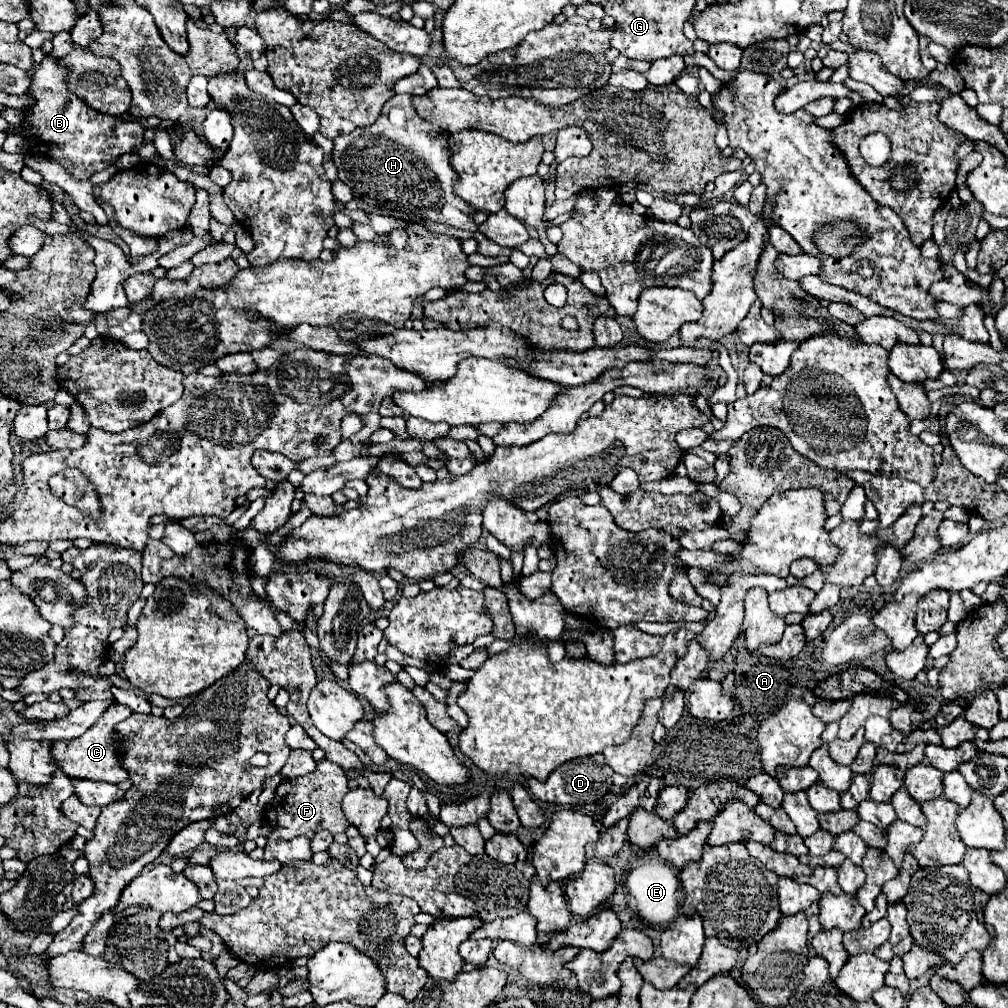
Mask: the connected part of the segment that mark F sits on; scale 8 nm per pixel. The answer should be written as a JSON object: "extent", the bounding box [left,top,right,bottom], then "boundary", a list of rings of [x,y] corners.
{"extent":[264,760,348,840],"boundary":[[[330,760],[316,762],[316,770],[298,776],[292,780],[282,780],[274,792],[274,798],[270,806],[264,810],[264,818],[270,826],[270,840],[292,840],[294,836],[306,836],[310,840],[310,834],[316,834],[320,830],[328,830],[330,834],[346,832],[348,820],[344,820],[340,802],[348,792],[346,786],[346,774],[338,764],[332,764]]]}

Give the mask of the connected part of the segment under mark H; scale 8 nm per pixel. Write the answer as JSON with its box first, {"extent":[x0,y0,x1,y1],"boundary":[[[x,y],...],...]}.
{"extent":[332,94,478,234],"boundary":[[[410,94],[392,96],[382,106],[374,124],[332,140],[332,162],[338,170],[338,178],[352,188],[362,210],[398,210],[474,234],[478,226],[472,220],[472,208],[452,192],[456,172],[452,172],[450,166],[448,132],[420,120],[410,100]]]}

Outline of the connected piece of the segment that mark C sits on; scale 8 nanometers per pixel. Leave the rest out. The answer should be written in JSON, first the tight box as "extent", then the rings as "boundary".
{"extent":[52,702,128,784],"boundary":[[[114,702],[82,736],[72,740],[58,740],[52,744],[52,758],[54,764],[70,778],[82,778],[82,780],[96,780],[96,782],[107,782],[118,784],[128,778],[128,772],[120,768],[120,752],[118,752],[118,740],[114,734],[114,726],[122,720],[120,710],[124,704]]]}

